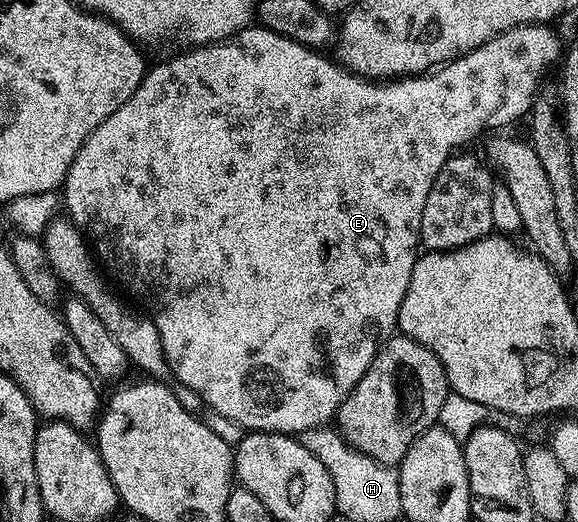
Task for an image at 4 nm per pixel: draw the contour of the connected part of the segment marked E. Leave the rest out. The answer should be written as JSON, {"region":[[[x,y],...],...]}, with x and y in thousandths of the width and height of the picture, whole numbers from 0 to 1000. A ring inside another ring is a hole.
{"region":[[[913,44],[907,52],[891,52],[834,86],[827,86],[827,94],[820,94],[804,105],[794,105],[782,119],[753,130],[751,140],[708,144],[676,155],[628,151],[626,146],[612,142],[611,136],[590,128],[569,107],[567,115],[564,107],[557,105],[561,102],[552,96],[517,82],[514,77],[498,75],[495,69],[483,67],[483,63],[452,48],[431,48],[403,67],[400,75],[389,75],[386,82],[334,88],[330,94],[320,96],[325,98],[320,105],[304,105],[299,113],[273,123],[272,128],[258,126],[251,134],[247,155],[239,163],[239,170],[232,170],[228,184],[211,201],[204,201],[204,209],[197,209],[197,216],[190,216],[190,224],[183,224],[183,232],[176,232],[176,239],[170,239],[170,247],[163,247],[163,255],[156,255],[156,262],[149,262],[142,285],[135,285],[135,293],[128,301],[128,308],[121,316],[107,352],[107,368],[111,366],[107,389],[109,395],[111,389],[118,395],[116,418],[123,420],[138,437],[168,498],[176,506],[178,517],[196,536],[201,533],[239,579],[249,580],[251,592],[247,590],[247,594],[253,598],[254,609],[261,611],[263,621],[273,630],[273,646],[280,649],[284,682],[294,699],[303,732],[306,736],[311,732],[315,739],[327,741],[362,780],[362,789],[384,801],[394,801],[410,816],[429,826],[483,826],[486,833],[505,833],[538,818],[557,818],[573,812],[581,801],[581,787],[592,776],[592,768],[599,768],[599,761],[612,745],[612,738],[619,738],[619,730],[626,730],[626,715],[633,715],[633,707],[640,707],[640,692],[647,692],[647,684],[659,661],[664,659],[664,651],[687,632],[689,592],[696,584],[696,569],[702,569],[702,554],[709,546],[709,523],[716,515],[723,494],[730,400],[737,400],[737,377],[744,377],[744,354],[751,354],[751,339],[758,339],[765,316],[772,316],[772,308],[791,284],[808,284],[803,280],[815,266],[827,264],[836,255],[837,243],[879,247],[879,241],[891,228],[901,226],[900,230],[905,230],[919,215],[920,197],[927,192],[931,180],[931,169],[943,157],[941,142],[960,121],[964,126],[972,113],[972,82],[969,90],[969,75],[953,59],[955,56],[953,50],[933,44]],[[457,584],[464,584],[464,596],[478,596],[478,603],[491,619],[491,634],[457,634]]]}

